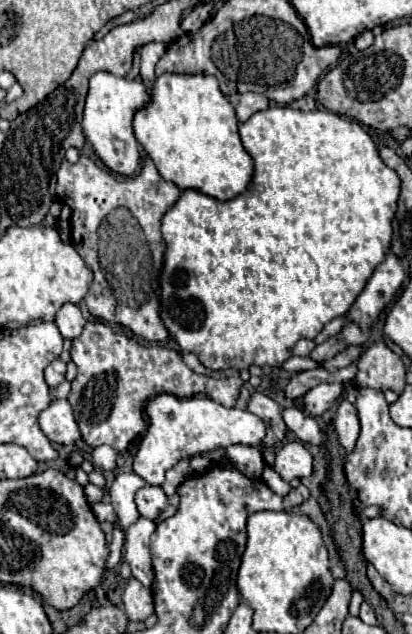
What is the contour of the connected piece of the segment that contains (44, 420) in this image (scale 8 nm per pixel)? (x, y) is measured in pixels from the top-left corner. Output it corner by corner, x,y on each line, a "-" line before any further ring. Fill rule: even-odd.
56,399
52,401
40,415
38,415
38,425
42,433
52,441
52,443
62,443
62,445
72,445
74,441
80,439
78,425
72,415
72,407
66,399

